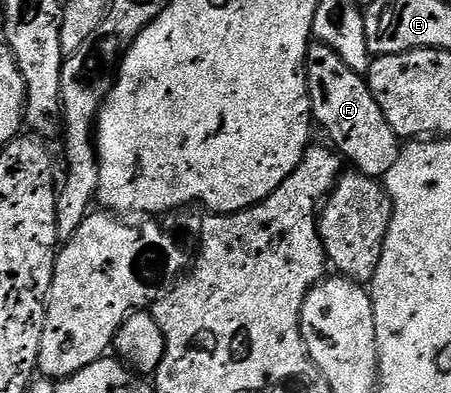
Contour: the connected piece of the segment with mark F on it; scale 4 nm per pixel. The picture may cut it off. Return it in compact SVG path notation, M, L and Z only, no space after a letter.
M312 41L307 47L307 91L311 97L311 112L314 121L318 125L320 122L324 132L331 137L330 145L350 165L352 162L355 165L352 167L358 173L376 180L386 179L389 168L393 168L393 164L397 164L401 139L393 132L393 128L389 128L389 120L385 120L381 108L377 108L377 100L373 100L373 92L369 92L366 77L353 72L353 68L349 68L349 64L345 64L345 60L341 60L341 56L337 56L337 52L333 52L333 48Z

